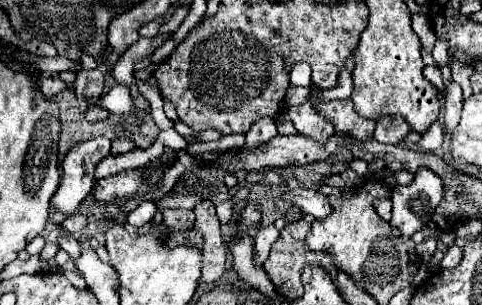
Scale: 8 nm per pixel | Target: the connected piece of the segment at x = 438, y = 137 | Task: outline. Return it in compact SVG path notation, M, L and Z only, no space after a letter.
M433 123L433 125L429 127L429 131L427 131L427 135L423 135L423 137L421 137L419 147L421 147L423 151L435 151L435 149L439 149L439 147L441 147L443 137L445 137L443 125L441 125L441 123Z

